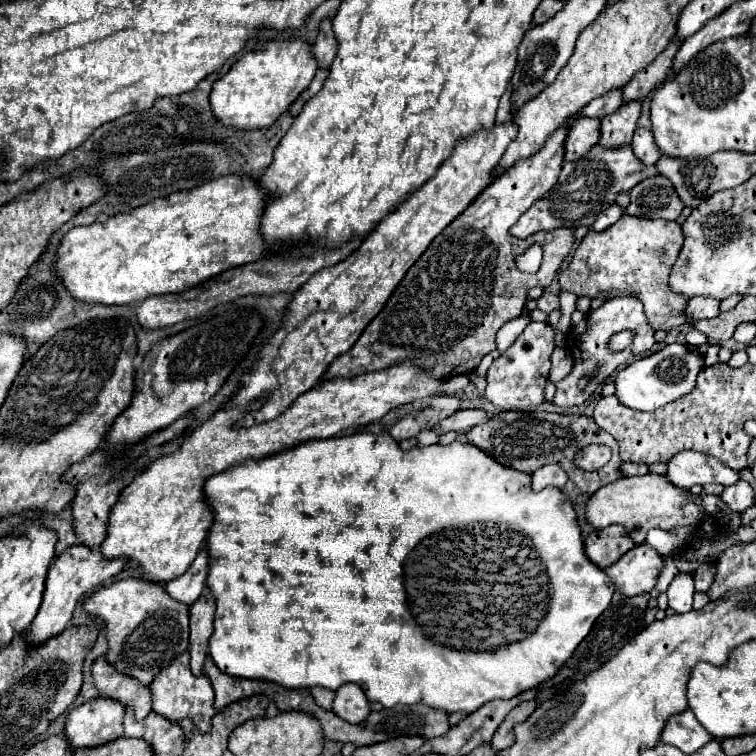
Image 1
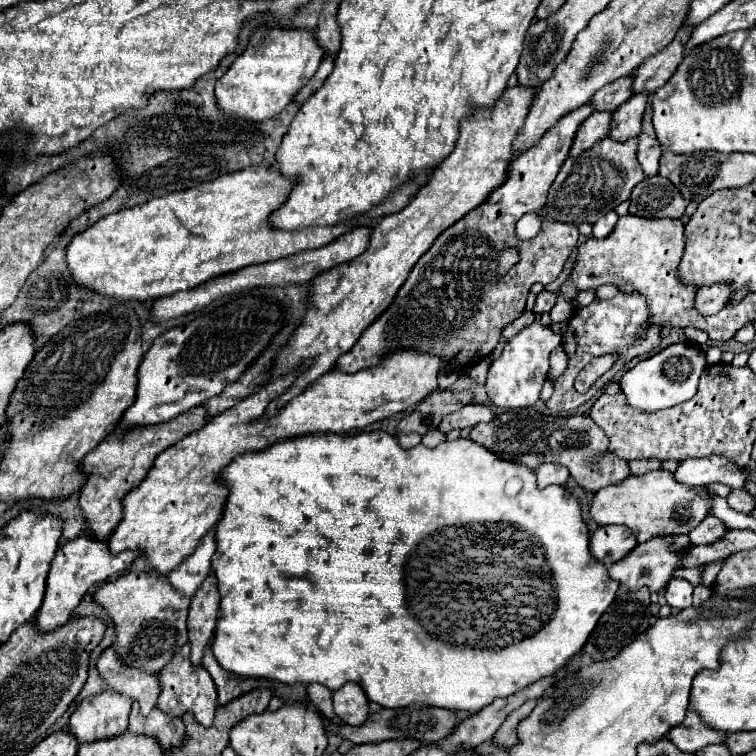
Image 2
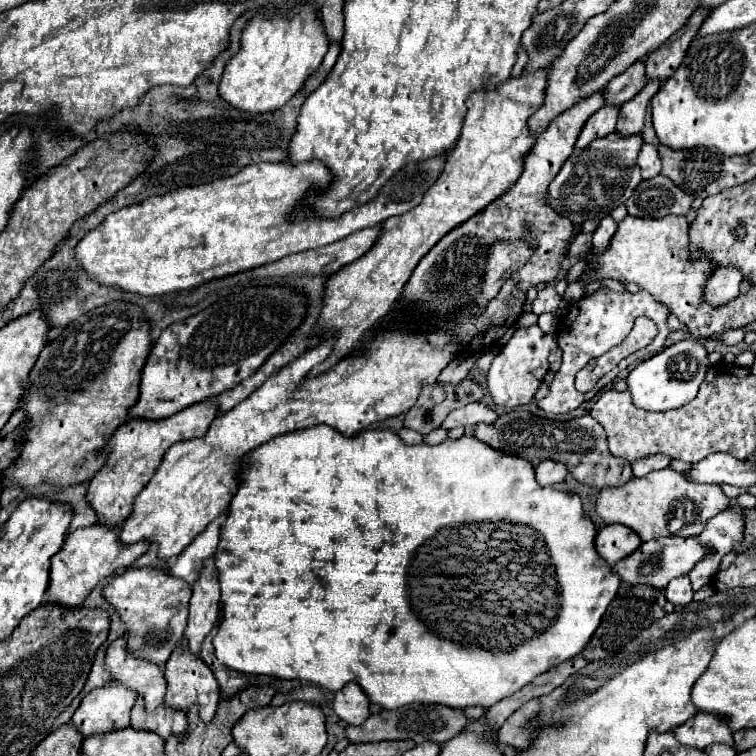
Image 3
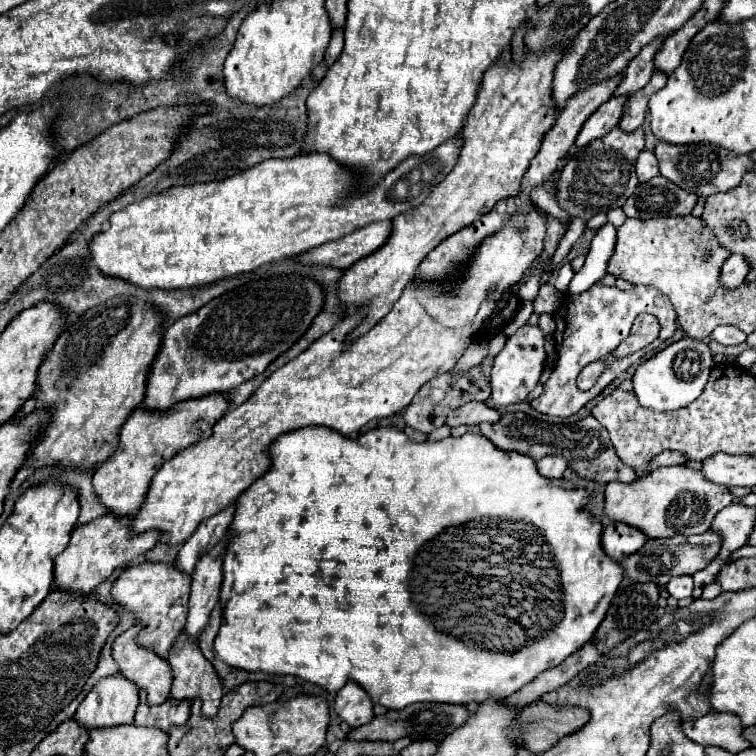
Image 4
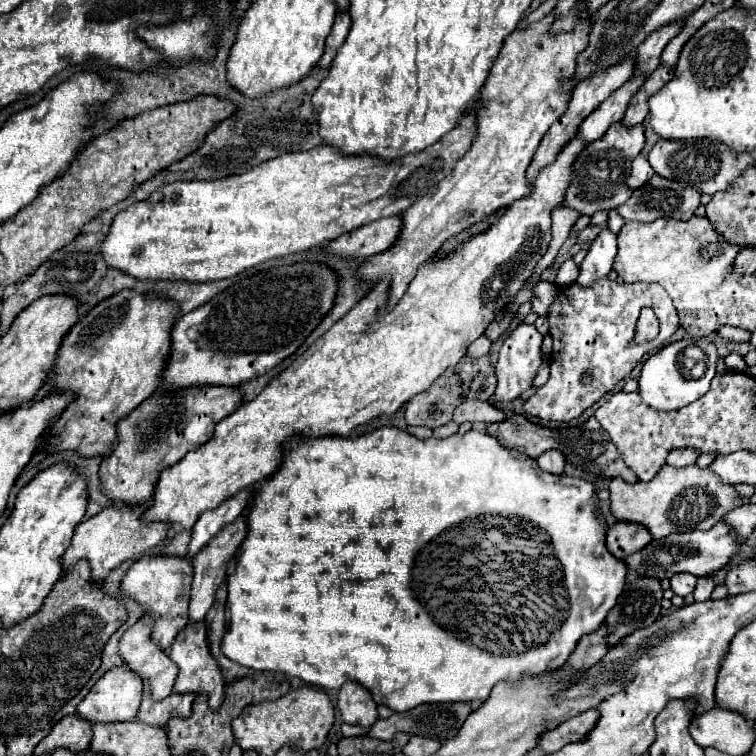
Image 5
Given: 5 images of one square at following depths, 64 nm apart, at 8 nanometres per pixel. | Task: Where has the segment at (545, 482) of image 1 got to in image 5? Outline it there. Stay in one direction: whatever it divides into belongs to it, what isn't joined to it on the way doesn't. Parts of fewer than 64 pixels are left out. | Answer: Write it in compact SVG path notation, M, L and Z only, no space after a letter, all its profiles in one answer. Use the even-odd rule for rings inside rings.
M548 450L536 458L538 466L550 474L564 474L564 454L560 450Z

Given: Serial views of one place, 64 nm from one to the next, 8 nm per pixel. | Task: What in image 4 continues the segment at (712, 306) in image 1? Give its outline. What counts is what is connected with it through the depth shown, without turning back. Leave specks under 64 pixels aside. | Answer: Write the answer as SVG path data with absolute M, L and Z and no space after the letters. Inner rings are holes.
M730 256L728 262L722 266L722 274L720 274L720 284L724 284L726 288L736 288L736 284L740 286L748 272L752 268L748 268L748 260L744 260L742 256Z

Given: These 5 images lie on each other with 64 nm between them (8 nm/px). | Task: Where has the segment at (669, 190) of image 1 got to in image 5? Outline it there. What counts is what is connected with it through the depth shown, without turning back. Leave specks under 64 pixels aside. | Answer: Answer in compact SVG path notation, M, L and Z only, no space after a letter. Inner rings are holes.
M658 174L652 176L648 184L644 184L638 192L632 192L632 196L626 200L626 204L620 204L616 212L624 220L638 220L638 222L652 222L656 218L676 218L676 220L688 220L694 216L696 208L700 206L700 190L698 188L684 188L676 180L662 178Z

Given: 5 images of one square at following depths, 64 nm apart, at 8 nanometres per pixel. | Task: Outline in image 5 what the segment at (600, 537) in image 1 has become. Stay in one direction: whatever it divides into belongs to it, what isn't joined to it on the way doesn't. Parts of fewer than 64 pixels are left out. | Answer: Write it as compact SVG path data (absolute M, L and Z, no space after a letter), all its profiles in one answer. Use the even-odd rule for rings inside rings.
M616 522L608 528L608 550L618 556L626 558L632 552L638 552L652 540L652 534L642 524L628 524L628 522Z

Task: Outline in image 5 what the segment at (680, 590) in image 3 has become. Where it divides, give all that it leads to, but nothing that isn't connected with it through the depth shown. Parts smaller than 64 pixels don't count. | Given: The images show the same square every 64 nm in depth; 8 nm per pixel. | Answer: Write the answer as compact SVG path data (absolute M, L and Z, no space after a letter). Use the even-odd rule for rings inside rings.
M680 572L680 574L676 574L676 576L672 576L670 578L670 584L672 584L672 590L674 590L674 594L678 594L678 596L688 596L694 588L696 588L696 576L692 576L692 574L684 574L684 572Z

